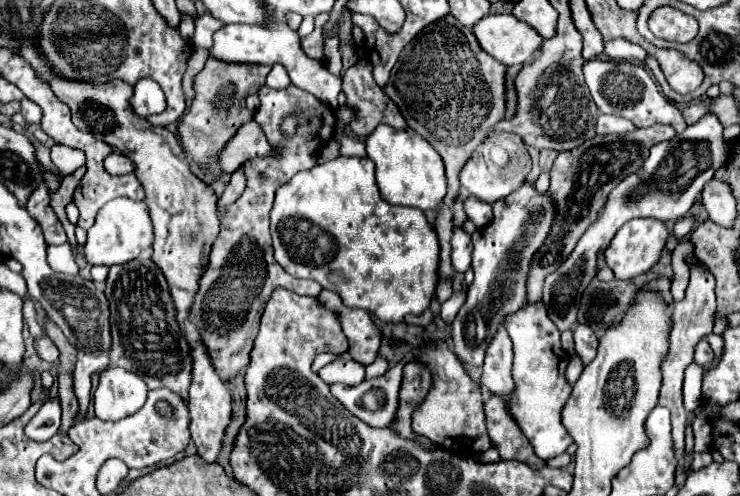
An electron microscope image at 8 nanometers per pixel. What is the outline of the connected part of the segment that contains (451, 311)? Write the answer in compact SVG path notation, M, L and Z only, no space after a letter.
M466 289L454 291L454 293L452 293L452 297L450 297L448 301L444 301L444 303L442 303L442 311L440 311L442 321L450 323L450 319L458 313L458 309L460 309L460 295L466 295Z

